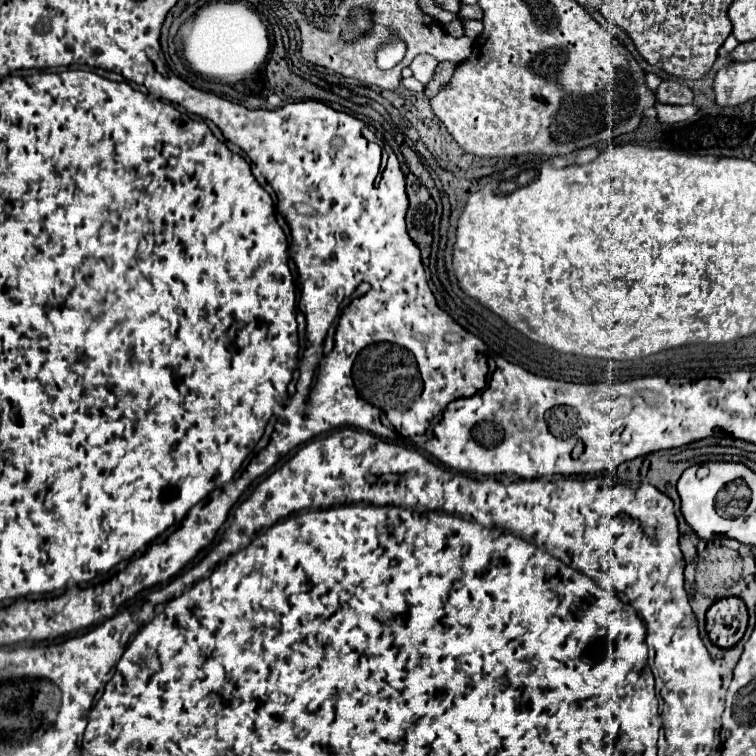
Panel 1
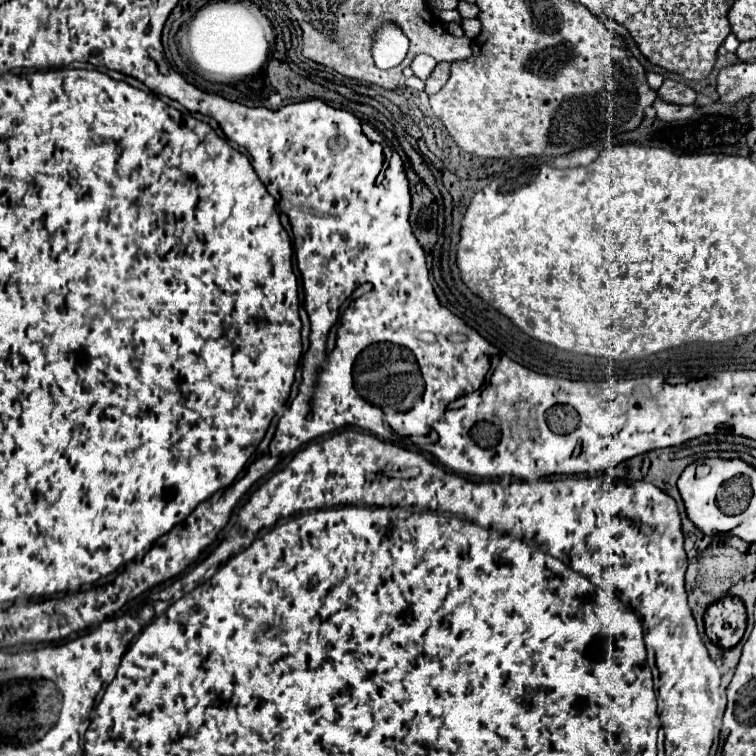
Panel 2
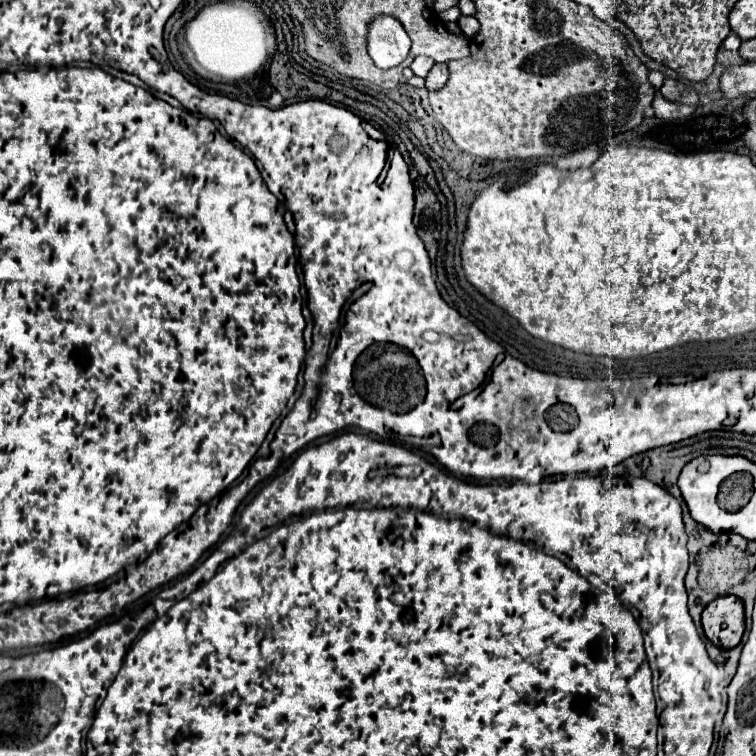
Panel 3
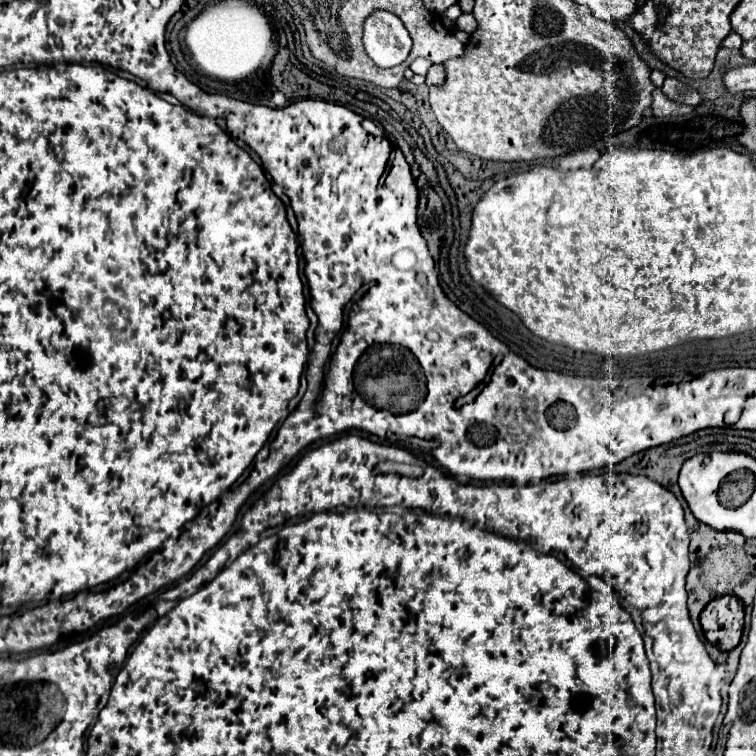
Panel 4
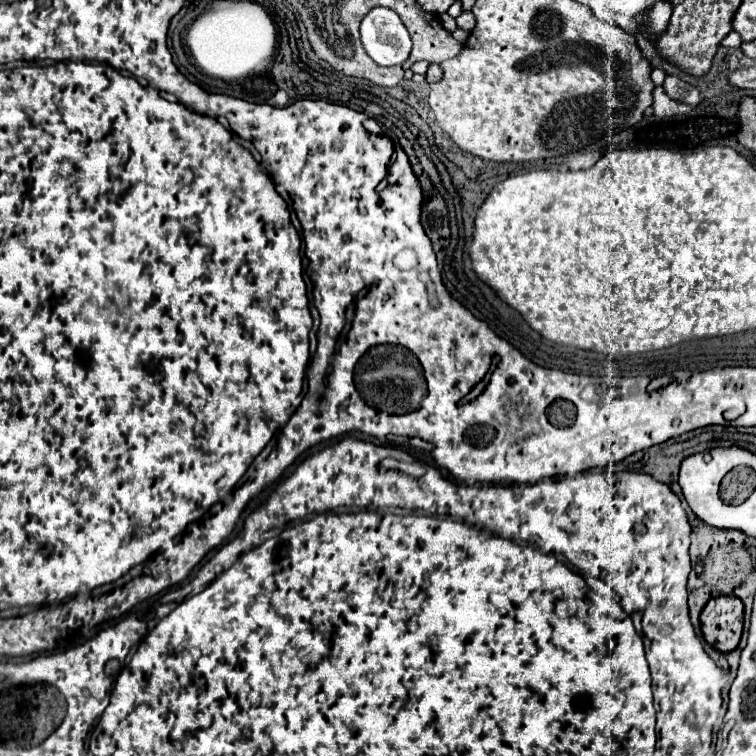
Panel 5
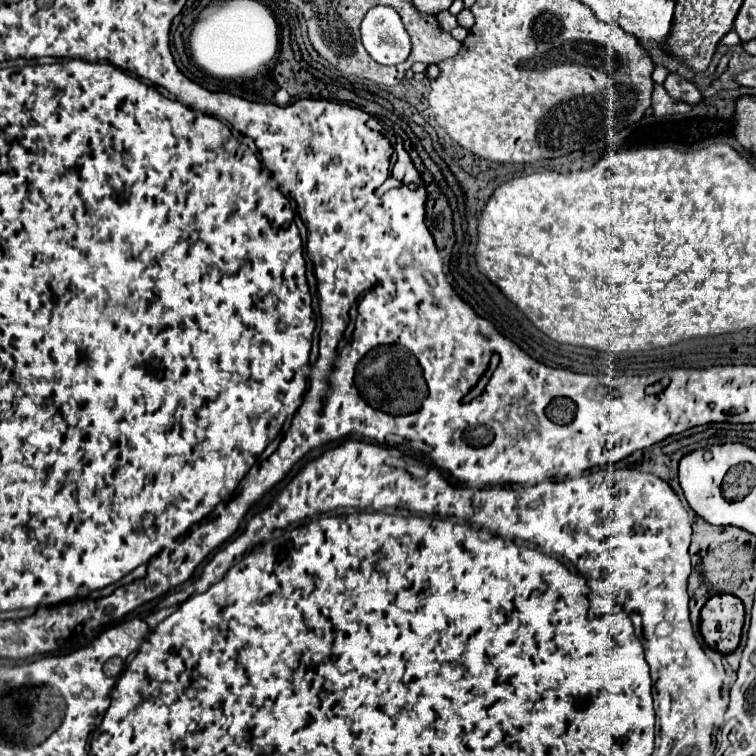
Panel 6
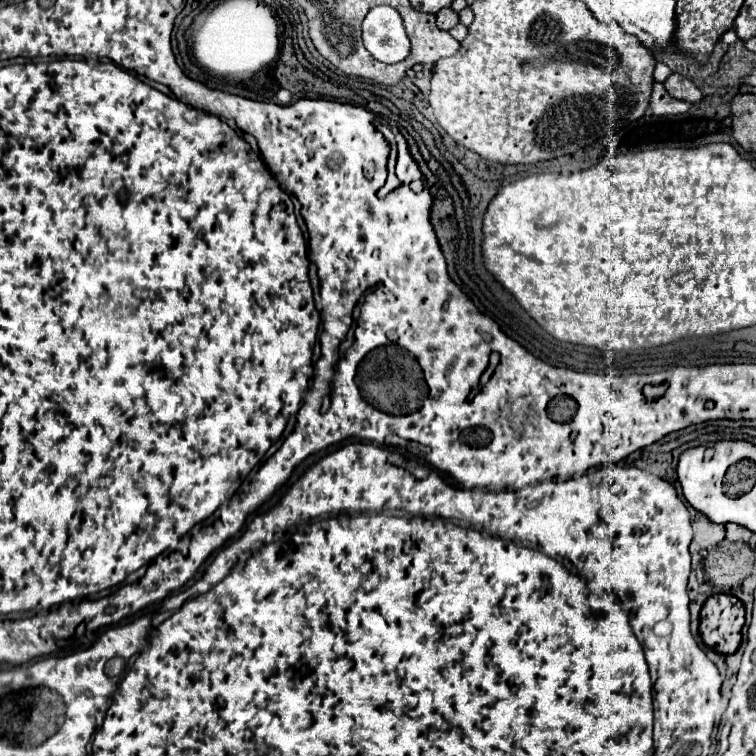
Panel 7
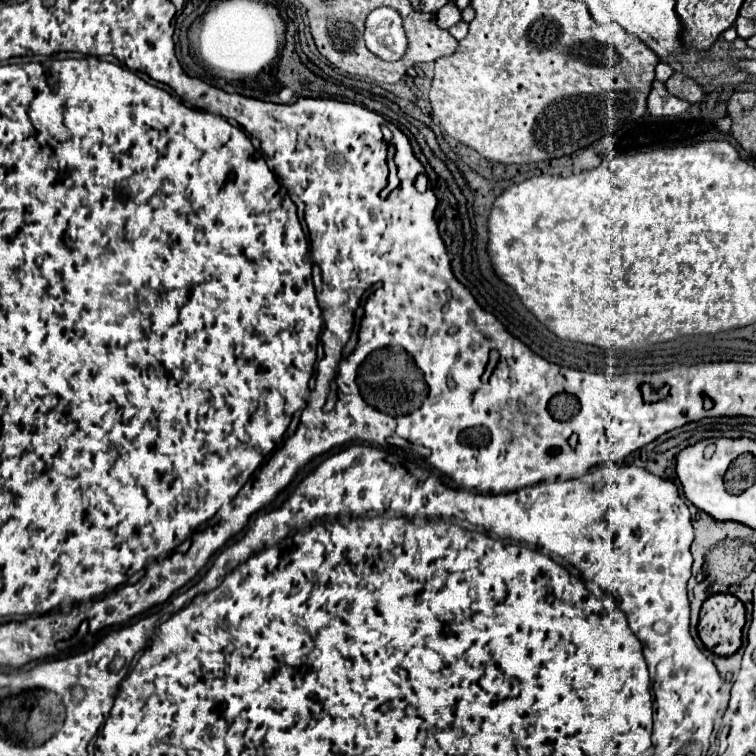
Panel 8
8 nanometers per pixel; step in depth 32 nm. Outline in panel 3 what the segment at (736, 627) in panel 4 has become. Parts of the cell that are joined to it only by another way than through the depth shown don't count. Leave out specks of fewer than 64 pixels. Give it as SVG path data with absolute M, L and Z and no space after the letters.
M720 596L702 612L706 638L724 650L740 644L744 633L744 604L736 596Z

